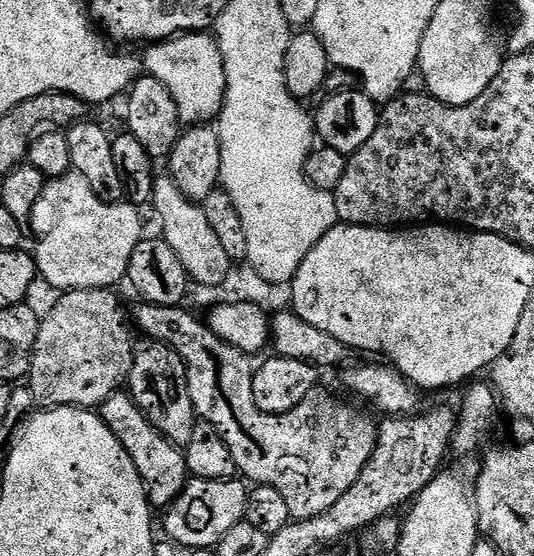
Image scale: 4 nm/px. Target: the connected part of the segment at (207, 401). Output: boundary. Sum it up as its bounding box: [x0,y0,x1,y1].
[133,303,377,521]

